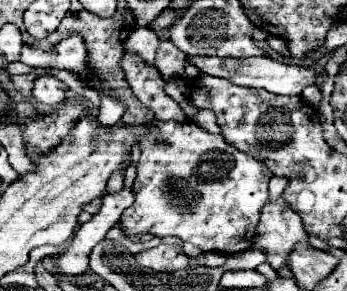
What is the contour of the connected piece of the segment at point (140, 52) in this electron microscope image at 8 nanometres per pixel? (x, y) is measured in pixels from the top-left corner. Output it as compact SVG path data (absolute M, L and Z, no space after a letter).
M134 28L130 32L124 48L126 48L126 52L140 56L140 60L144 64L154 66L158 44L160 44L160 38L152 30L148 30L148 28Z

